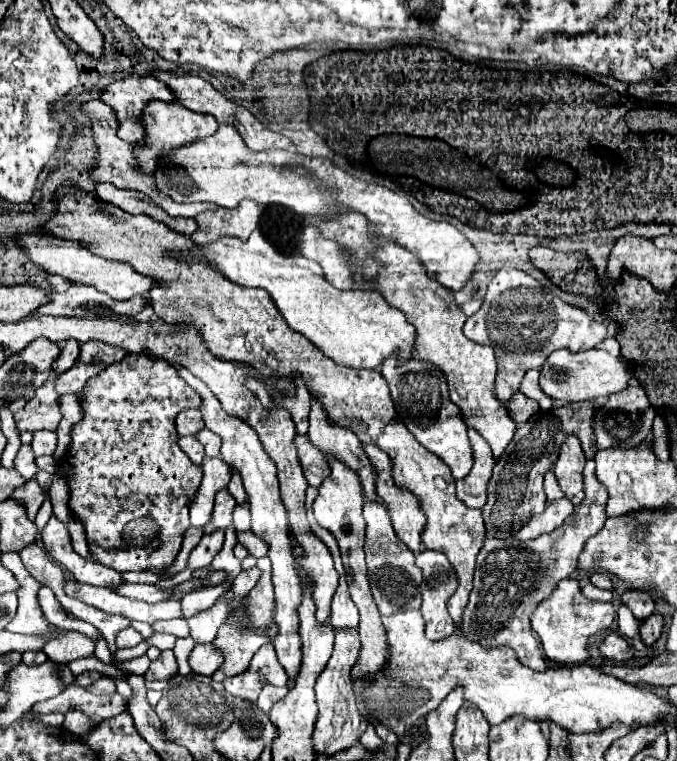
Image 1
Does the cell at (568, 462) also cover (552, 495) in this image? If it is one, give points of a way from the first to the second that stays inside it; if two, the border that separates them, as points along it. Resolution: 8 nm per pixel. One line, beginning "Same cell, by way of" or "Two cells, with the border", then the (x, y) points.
Two cells, with the border (552, 470), (554, 471), (557, 483), (559, 484), (561, 491), (563, 491), (563, 493), (565, 494), (565, 498)

